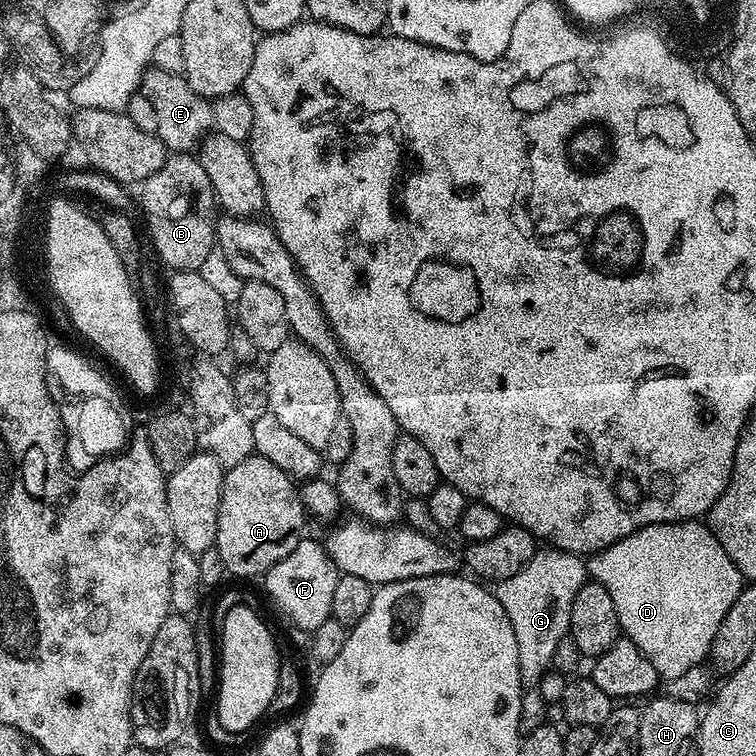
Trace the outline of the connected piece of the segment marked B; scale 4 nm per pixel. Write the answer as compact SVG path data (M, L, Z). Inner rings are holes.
M178 152L169 155L164 165L150 174L150 178L146 178L139 189L140 208L148 223L148 236L161 262L178 272L199 272L202 262L206 262L206 254L214 250L214 193L211 187L199 188L192 181L203 176L204 171L195 155ZM192 196L196 196L196 204L192 204Z

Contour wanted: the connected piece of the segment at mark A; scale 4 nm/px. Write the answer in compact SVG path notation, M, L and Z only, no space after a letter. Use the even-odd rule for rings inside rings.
M258 455L247 456L242 462L227 469L224 474L224 485L220 495L218 506L218 534L216 535L216 549L222 554L224 571L232 576L256 576L263 577L269 568L294 550L298 542L305 535L304 520L306 521L306 509L300 501L300 489L274 462L266 462L266 458Z

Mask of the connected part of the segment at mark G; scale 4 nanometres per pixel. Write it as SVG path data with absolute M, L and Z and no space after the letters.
M555 546L545 549L536 551L514 578L499 581L494 588L502 610L506 610L506 618L510 618L510 626L514 626L514 638L518 638L520 682L525 686L539 685L552 668L554 650L568 636L574 594L586 582L586 564L577 553L563 552Z

